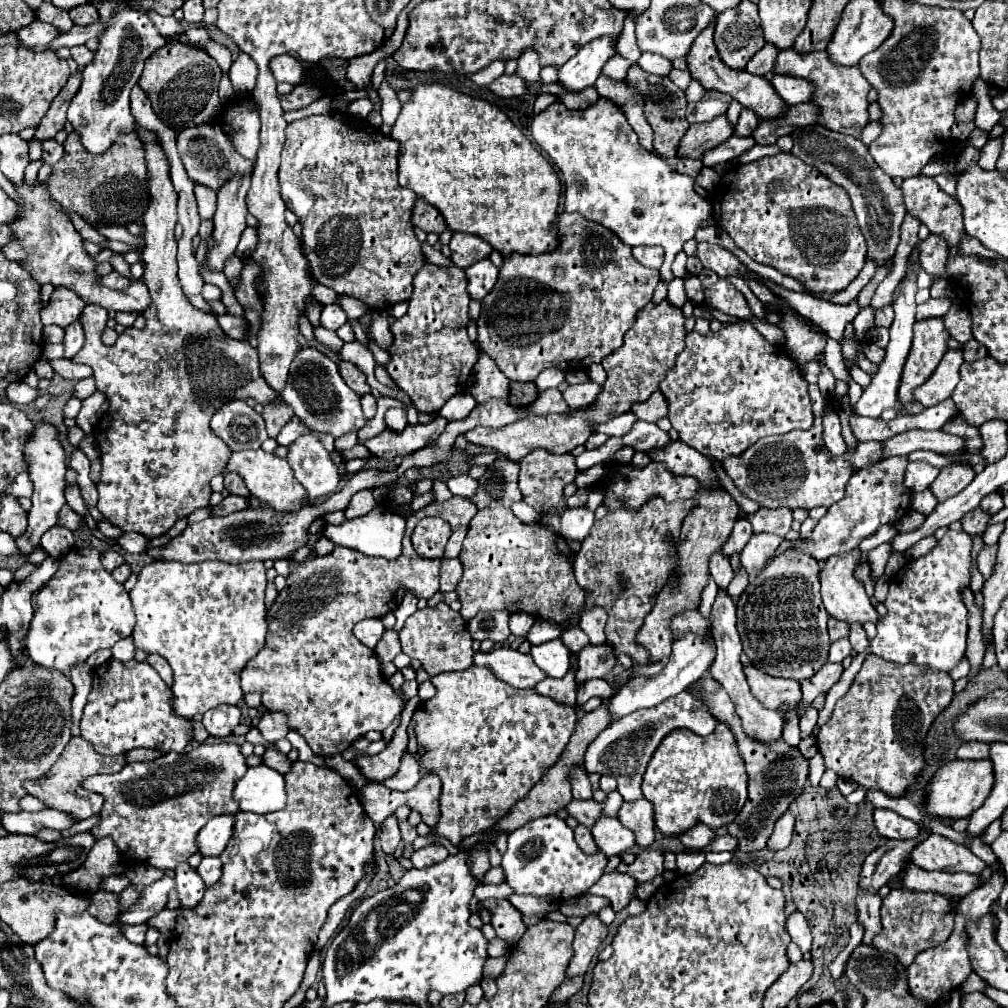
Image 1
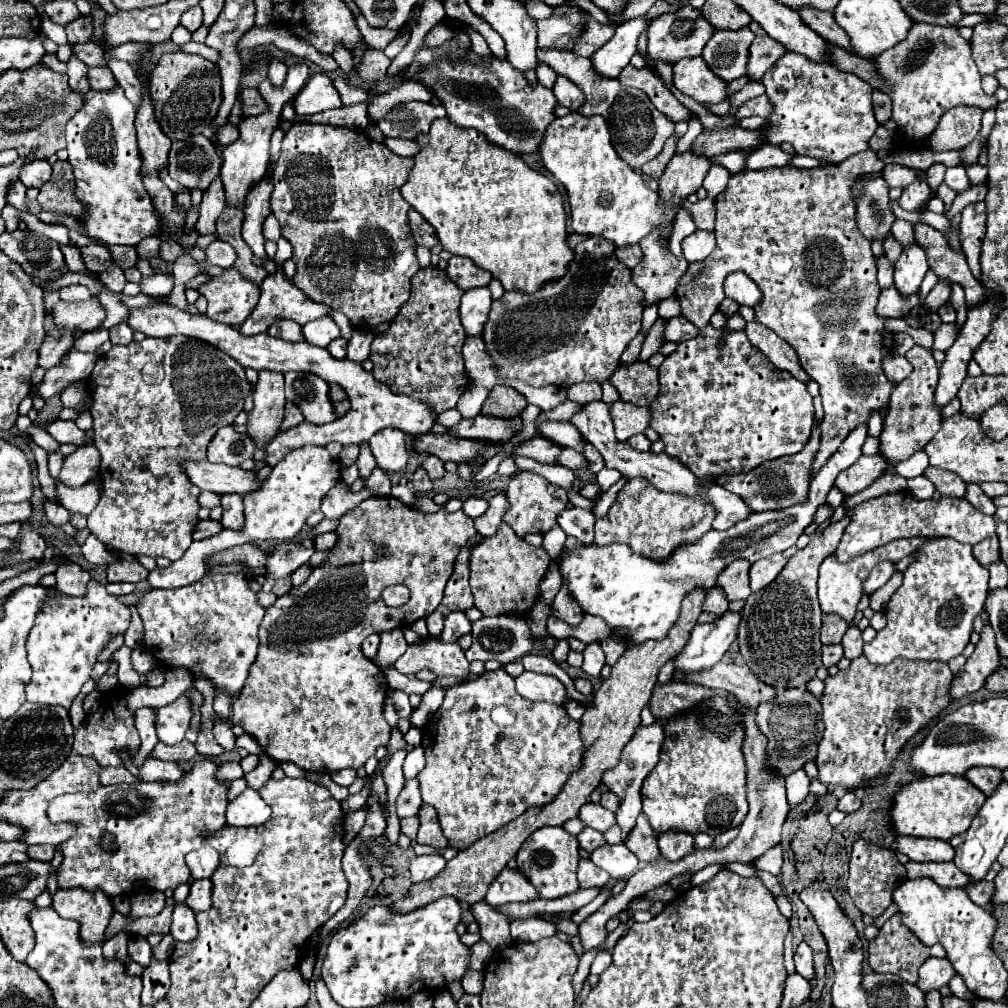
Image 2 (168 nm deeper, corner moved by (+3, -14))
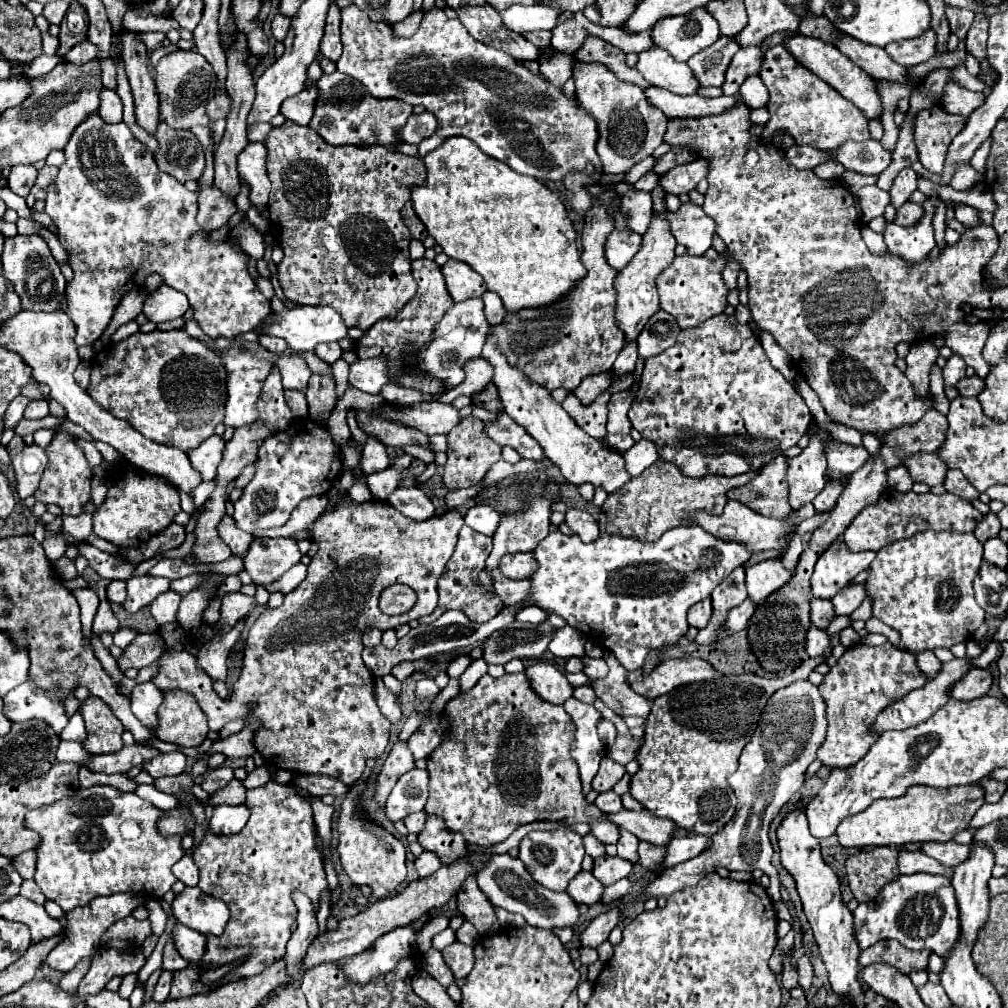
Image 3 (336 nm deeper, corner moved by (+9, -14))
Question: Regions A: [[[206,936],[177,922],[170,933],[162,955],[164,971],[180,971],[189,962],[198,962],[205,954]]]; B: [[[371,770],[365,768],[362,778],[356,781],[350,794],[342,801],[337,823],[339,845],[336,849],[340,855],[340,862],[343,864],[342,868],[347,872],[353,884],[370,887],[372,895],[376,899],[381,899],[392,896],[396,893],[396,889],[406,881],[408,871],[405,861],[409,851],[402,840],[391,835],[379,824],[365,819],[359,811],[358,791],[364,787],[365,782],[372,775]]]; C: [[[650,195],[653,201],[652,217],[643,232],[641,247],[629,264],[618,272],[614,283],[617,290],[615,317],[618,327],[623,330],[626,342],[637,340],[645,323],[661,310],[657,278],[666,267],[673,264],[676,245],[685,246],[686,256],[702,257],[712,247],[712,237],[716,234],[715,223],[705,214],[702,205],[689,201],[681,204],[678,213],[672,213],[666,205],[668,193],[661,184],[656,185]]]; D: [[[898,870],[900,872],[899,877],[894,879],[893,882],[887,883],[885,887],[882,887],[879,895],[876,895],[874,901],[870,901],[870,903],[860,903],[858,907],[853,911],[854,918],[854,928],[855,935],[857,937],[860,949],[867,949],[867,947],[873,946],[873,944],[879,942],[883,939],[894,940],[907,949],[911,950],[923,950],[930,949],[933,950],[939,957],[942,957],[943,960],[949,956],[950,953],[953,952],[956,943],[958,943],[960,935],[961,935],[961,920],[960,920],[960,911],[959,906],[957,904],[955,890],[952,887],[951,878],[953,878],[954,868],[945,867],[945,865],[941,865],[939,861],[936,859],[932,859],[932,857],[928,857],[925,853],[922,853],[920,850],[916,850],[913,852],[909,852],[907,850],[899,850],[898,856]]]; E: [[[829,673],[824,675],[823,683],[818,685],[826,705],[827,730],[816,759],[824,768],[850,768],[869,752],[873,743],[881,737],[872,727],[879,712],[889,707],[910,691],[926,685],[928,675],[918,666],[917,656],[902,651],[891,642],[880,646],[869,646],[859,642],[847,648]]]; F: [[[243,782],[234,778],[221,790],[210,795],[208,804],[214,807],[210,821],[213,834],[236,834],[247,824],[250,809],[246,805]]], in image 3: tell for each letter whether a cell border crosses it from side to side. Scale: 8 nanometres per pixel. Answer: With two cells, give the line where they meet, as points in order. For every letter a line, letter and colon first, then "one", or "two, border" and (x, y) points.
A: two, border (172, 932), (174, 948), (188, 962)
B: one
C: two, border (669, 213), (665, 218), (677, 244)
D: two, border (900, 874), (929, 872), (944, 875), (950, 879)
E: one
F: two, border (245, 804), (222, 803), (214, 807)

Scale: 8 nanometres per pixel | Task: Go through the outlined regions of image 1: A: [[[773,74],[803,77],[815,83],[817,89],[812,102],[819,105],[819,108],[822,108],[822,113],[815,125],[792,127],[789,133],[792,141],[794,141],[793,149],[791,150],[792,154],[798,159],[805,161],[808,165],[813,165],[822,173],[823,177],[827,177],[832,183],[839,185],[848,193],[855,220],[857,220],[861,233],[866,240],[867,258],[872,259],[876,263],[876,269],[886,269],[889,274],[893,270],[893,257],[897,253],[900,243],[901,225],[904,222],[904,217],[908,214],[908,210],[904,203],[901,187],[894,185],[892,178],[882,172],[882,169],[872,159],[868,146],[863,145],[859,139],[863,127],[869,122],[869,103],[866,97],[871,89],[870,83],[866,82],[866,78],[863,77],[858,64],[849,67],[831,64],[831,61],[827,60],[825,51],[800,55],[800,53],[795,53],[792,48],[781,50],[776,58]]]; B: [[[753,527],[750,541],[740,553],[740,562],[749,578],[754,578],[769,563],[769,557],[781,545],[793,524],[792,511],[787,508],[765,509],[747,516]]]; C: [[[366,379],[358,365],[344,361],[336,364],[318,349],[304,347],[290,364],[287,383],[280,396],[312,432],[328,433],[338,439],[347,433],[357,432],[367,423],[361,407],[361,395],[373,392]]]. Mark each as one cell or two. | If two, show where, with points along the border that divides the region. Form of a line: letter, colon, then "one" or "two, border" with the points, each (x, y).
A: two, border (816, 123), (837, 132), (858, 138)
B: two, border (753, 533), (765, 531), (783, 537)
C: two, border (337, 364), (341, 378), (360, 396)

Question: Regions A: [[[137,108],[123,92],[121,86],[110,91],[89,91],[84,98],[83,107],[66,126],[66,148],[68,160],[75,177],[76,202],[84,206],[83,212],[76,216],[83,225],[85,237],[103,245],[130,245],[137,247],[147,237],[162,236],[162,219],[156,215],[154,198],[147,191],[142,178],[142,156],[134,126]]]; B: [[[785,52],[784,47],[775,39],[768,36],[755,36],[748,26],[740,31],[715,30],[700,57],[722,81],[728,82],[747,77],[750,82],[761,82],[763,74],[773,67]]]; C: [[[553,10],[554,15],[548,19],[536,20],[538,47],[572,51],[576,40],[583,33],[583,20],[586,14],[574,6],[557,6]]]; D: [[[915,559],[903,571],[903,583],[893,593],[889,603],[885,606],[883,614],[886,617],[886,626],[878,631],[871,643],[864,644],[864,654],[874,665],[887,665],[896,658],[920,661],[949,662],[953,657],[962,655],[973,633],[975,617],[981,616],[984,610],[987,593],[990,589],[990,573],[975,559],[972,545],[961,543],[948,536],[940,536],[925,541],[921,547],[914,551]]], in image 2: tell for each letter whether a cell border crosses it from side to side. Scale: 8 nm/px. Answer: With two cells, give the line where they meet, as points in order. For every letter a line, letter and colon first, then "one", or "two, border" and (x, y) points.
A: one
B: two, border (756, 36), (748, 46), (744, 76)
C: one
D: one

